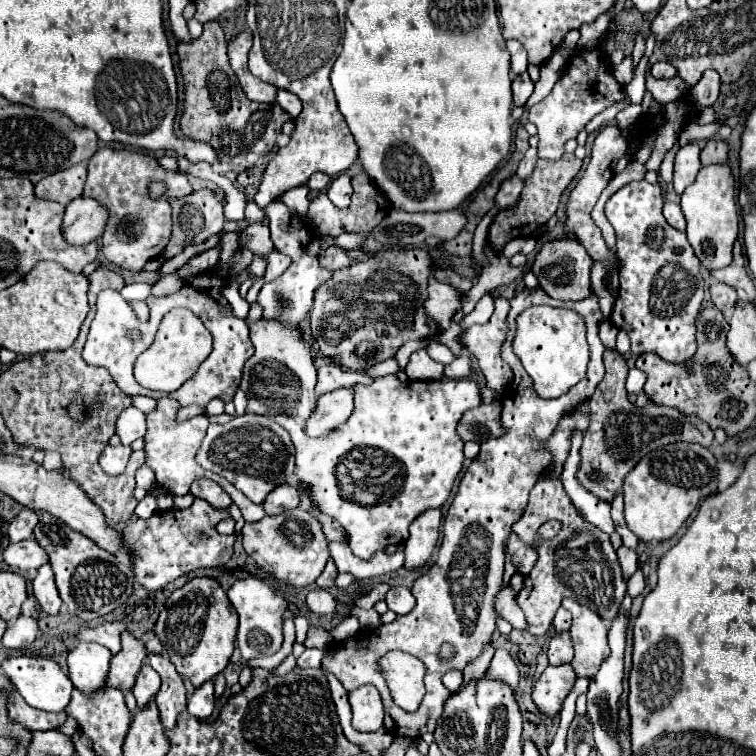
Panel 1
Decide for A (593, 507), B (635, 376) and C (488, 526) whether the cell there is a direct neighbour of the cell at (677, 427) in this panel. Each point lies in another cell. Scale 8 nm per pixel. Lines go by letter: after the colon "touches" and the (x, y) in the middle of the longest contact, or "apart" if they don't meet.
A: touches (579, 481)
B: touches (625, 382)
C: touches (603, 375)

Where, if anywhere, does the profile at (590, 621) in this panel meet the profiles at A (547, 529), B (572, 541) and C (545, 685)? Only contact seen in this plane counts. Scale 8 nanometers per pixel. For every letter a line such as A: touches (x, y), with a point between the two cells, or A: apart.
A: apart
B: touches (585, 606)
C: touches (573, 669)

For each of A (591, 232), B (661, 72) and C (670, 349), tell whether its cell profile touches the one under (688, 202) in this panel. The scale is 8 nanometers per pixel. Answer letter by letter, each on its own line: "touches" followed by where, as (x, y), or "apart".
A: apart
B: apart
C: touches (693, 249)

